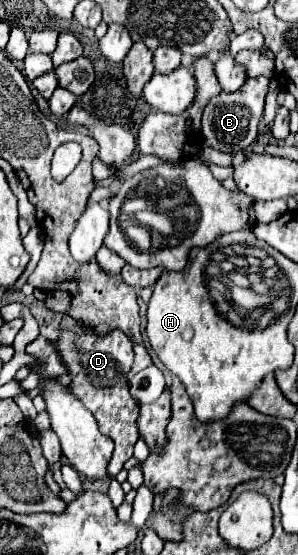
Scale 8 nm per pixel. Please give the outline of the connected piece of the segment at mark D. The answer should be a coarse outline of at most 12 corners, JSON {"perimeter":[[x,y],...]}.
{"perimeter":[[65,331],[71,391],[115,443],[109,477],[133,457],[139,405],[123,331]]}

